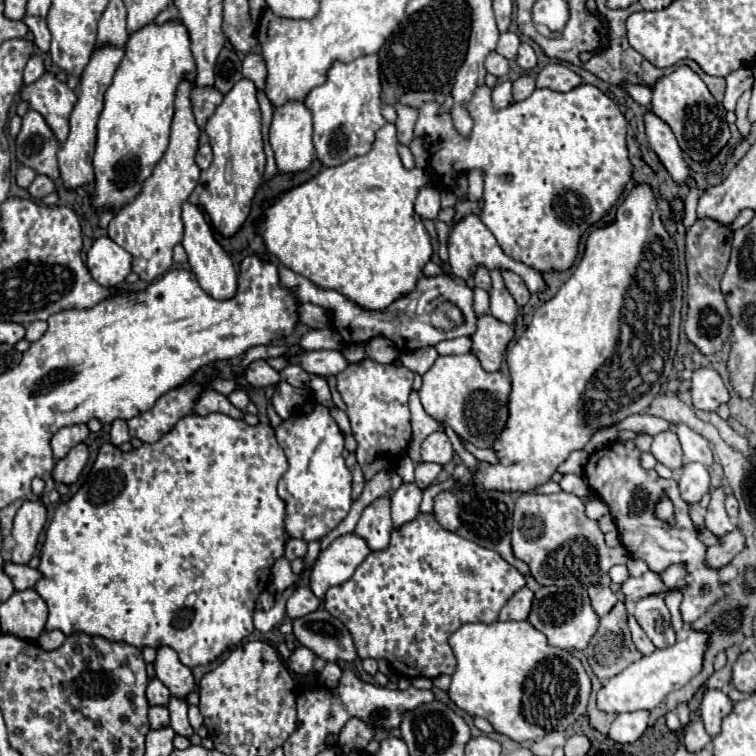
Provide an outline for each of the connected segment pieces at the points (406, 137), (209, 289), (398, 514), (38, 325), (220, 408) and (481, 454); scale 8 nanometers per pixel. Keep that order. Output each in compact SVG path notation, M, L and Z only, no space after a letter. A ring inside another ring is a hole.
M396 105L398 111L398 121L396 121L396 131L398 131L398 143L410 145L414 139L414 123L418 119L418 111L406 105Z
M186 201L182 205L182 221L184 221L184 241L182 241L182 245L188 253L190 269L196 275L200 287L214 299L220 299L220 301L232 299L236 295L236 289L238 289L238 275L236 275L234 263L228 257L228 253L216 243L216 239L212 235L212 229L206 223L202 211L196 205Z
M402 483L394 491L390 503L392 503L392 523L396 529L410 523L420 513L418 511L420 501L422 501L422 491L414 483Z
M34 321L34 323L30 323L28 325L28 329L26 329L26 341L38 341L42 335L44 335L44 331L46 331L46 321Z
M206 391L198 401L196 401L196 413L198 415L208 415L208 413L226 413L234 419L242 419L244 413L236 409L226 395L218 391Z
M460 439L460 441L462 441L462 445L464 445L476 459L488 461L488 463L496 463L496 455L494 455L490 449L478 449L478 447L474 447L472 443L468 443L468 441L464 441L464 439Z

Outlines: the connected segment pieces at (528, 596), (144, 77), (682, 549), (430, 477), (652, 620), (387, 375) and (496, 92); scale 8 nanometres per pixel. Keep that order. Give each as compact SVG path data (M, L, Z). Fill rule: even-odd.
M528 587L514 593L514 597L502 607L500 621L526 621L528 613L530 613L532 597L534 597L534 593Z
M170 19L166 23L150 23L128 37L124 57L120 61L120 67L116 69L110 89L106 91L104 111L98 121L98 141L94 151L94 173L96 173L94 207L120 209L122 205L126 205L126 201L132 201L138 195L138 189L142 189L142 181L150 177L154 165L166 151L170 125L174 117L176 89L182 81L194 83L194 79L196 79L196 63L190 49L190 35L180 19Z
M614 441L612 445L592 453L586 465L586 477L596 495L608 505L610 515L616 521L620 541L630 557L642 559L652 571L664 571L672 563L688 565L686 589L692 597L688 597L688 605L680 605L682 621L694 623L698 617L702 617L706 609L726 593L726 587L720 581L716 569L706 569L706 565L702 565L702 557L706 557L706 545L698 541L698 531L688 515L690 505L682 501L678 483L674 479L662 479L654 469L642 469L640 451L632 441ZM662 493L666 493L674 503L676 527L668 527L654 517L654 505Z
M418 463L416 465L416 485L424 491L442 471L442 467L438 463Z
M662 593L640 599L634 607L634 617L658 649L674 645L676 637L674 637L674 629L670 623L670 611L664 603Z
M364 359L360 363L348 365L342 373L336 375L336 379L336 389L346 403L346 415L350 419L352 435L358 441L356 459L364 473L364 479L370 481L378 471L396 469L400 459L406 455L412 435L408 393L412 391L414 373L406 367L382 365Z
M504 81L492 89L492 105L494 109L504 109L512 103L512 83Z

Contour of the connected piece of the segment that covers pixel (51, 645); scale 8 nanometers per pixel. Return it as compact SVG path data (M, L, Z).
M50 631L50 633L42 633L40 635L40 639L38 639L38 643L40 643L40 647L44 649L44 651L54 651L54 649L58 649L62 643L64 643L64 639L66 639L66 635L62 633L62 631Z

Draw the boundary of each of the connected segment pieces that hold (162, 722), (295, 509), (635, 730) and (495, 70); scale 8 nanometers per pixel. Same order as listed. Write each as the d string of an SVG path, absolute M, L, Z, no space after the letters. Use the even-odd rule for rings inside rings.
M150 707L148 719L150 719L152 729L162 729L162 727L170 725L170 715L168 715L166 707Z
M316 403L312 413L282 421L274 433L290 465L278 481L278 495L286 503L286 533L294 539L304 539L306 543L320 541L344 521L352 505L352 473L344 465L344 437L340 435L340 427L330 411Z
M632 711L632 713L620 713L610 725L608 737L616 743L634 743L648 727L648 715L650 711Z
M492 51L488 57L486 57L486 69L488 73L496 75L496 77L502 77L508 73L508 59L498 55L496 51Z

